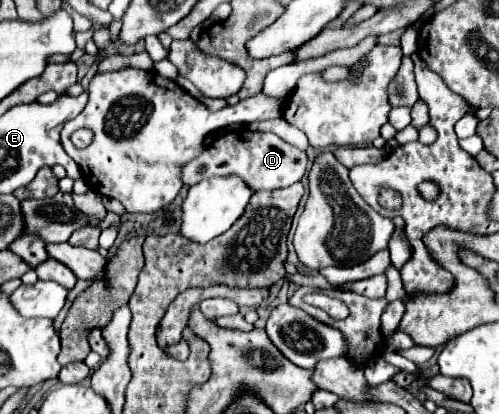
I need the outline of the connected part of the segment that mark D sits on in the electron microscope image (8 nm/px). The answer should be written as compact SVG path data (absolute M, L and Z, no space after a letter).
M240 129L240 131L228 131L214 137L208 149L202 151L196 159L192 159L184 167L182 179L184 179L184 185L194 185L214 175L238 175L254 191L262 191L262 189L274 191L274 189L282 189L282 187L290 187L292 183L298 183L306 173L306 165L308 165L306 153L286 143L278 135Z

